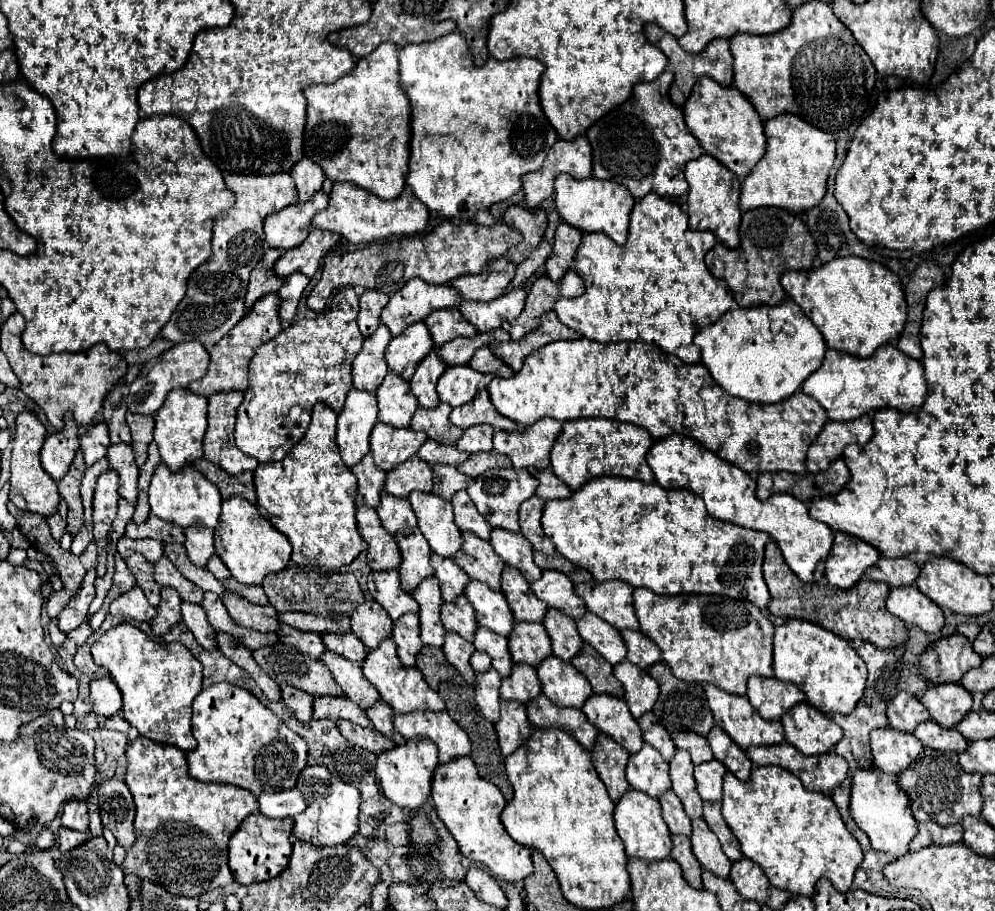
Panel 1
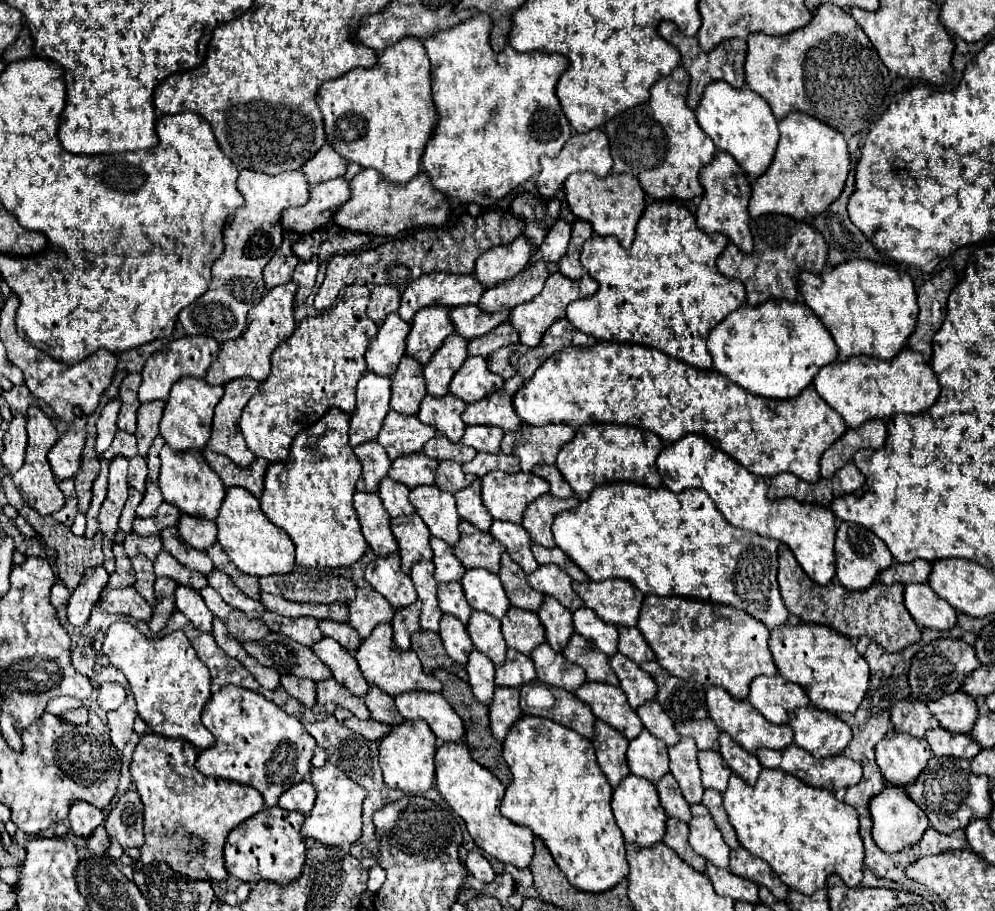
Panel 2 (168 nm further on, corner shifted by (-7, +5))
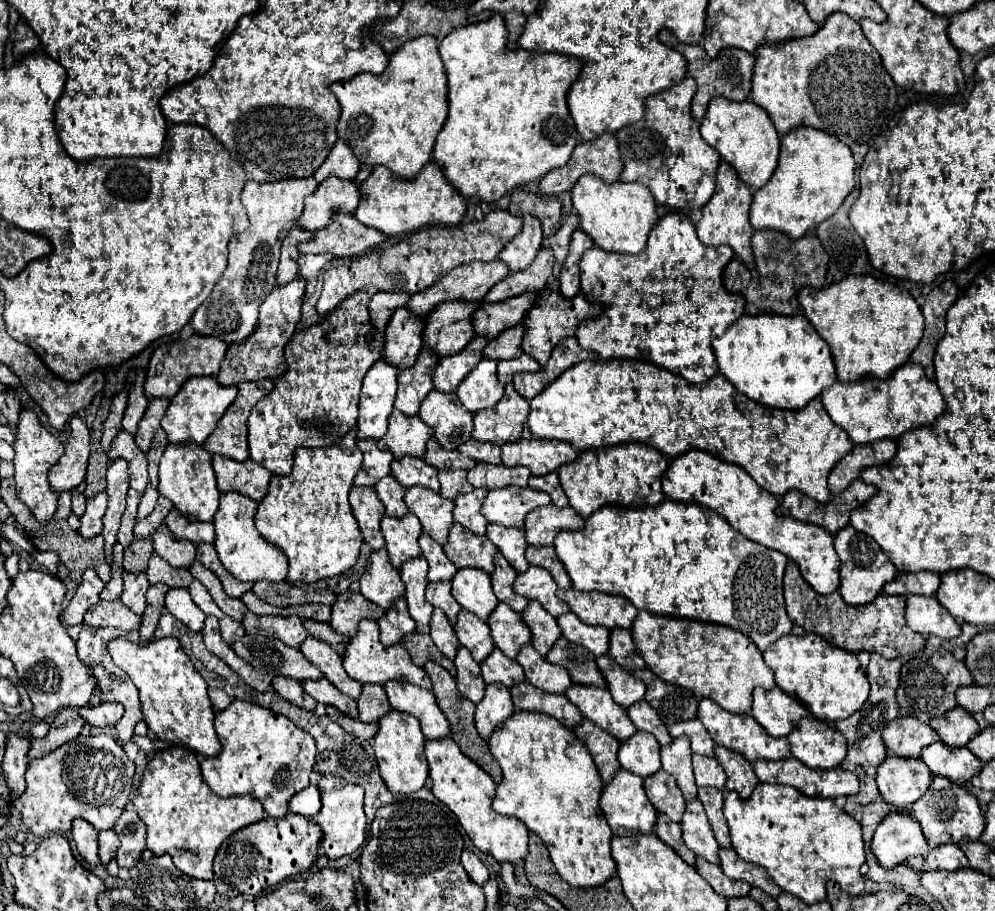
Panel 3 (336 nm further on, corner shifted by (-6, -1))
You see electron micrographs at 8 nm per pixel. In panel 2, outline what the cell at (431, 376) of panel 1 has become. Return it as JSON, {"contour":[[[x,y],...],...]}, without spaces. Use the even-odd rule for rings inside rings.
{"contour":[[[451,334],[443,346],[431,356],[423,366],[423,376],[427,382],[427,392],[431,396],[445,396],[449,392],[451,376],[461,368],[467,358],[467,340],[459,334]]]}

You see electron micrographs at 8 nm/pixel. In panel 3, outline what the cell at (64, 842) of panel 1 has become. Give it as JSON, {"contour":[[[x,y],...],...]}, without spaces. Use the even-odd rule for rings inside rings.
{"contour":[[[114,830],[100,832],[98,838],[100,838],[100,860],[102,860],[102,864],[108,864],[116,856],[120,840],[118,840],[118,836],[116,836]]]}

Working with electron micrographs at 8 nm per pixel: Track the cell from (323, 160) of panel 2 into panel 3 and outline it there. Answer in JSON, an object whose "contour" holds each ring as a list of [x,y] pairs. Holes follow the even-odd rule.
{"contour":[[[338,140],[336,146],[332,148],[330,156],[326,158],[326,162],[316,170],[314,178],[316,178],[316,182],[322,182],[330,176],[354,180],[358,170],[360,170],[360,160],[354,158],[354,152],[350,150],[350,146],[346,146],[346,142]]]}

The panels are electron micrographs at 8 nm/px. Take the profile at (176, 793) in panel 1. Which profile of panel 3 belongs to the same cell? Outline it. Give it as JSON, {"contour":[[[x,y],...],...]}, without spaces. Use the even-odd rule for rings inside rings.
{"contour":[[[184,746],[156,752],[148,762],[142,784],[134,796],[134,808],[148,830],[148,848],[156,854],[170,854],[174,866],[200,880],[212,880],[212,860],[220,844],[236,830],[264,818],[264,808],[252,796],[216,796],[202,780],[196,754]]]}

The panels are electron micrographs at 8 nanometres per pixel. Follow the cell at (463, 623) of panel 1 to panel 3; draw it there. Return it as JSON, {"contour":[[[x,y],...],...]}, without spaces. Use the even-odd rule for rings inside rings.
{"contour":[[[444,580],[444,582],[430,582],[430,584],[426,586],[426,598],[430,600],[432,606],[444,610],[444,614],[446,614],[448,620],[450,620],[450,624],[456,622],[456,616],[458,616],[458,612],[460,612],[462,608],[460,608],[458,602],[452,598],[450,582],[448,582],[448,580]]]}

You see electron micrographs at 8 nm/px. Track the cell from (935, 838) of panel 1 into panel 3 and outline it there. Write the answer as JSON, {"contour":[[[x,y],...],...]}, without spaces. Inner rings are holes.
{"contour":[[[938,846],[926,858],[910,858],[908,866],[916,870],[960,870],[968,866],[968,858],[960,846]]]}

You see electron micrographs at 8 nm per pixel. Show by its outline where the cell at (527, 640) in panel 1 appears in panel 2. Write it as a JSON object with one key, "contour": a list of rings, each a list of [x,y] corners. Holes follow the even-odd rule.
{"contour":[[[511,606],[507,616],[503,616],[501,628],[507,646],[523,654],[531,654],[539,644],[545,642],[545,628],[539,616],[515,606]]]}

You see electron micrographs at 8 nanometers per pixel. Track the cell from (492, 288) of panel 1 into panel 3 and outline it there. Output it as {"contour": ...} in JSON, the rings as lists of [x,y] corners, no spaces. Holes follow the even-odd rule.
{"contour":[[[524,214],[522,220],[524,220],[522,232],[518,236],[514,236],[512,242],[508,242],[506,248],[502,248],[502,252],[498,256],[502,262],[506,262],[510,266],[512,272],[530,266],[530,262],[534,260],[534,256],[538,254],[538,250],[542,246],[540,220],[530,214]]]}

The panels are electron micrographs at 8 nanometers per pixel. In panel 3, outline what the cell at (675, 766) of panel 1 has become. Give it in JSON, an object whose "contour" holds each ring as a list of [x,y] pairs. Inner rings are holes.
{"contour":[[[686,736],[674,738],[672,744],[660,748],[660,760],[662,760],[662,770],[666,770],[670,776],[676,778],[676,784],[680,786],[682,794],[686,800],[696,798],[696,782],[692,774],[692,750],[690,750],[690,740]]]}

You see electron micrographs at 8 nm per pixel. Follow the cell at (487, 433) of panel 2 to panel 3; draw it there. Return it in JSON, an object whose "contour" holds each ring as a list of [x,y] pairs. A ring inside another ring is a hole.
{"contour":[[[470,440],[464,442],[458,448],[464,456],[474,458],[476,462],[486,462],[486,464],[500,464],[500,446],[494,442],[478,442],[478,440]]]}

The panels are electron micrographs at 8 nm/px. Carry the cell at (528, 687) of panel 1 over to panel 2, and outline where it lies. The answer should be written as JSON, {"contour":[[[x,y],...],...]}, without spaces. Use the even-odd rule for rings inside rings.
{"contour":[[[507,650],[507,662],[497,668],[495,682],[497,686],[509,686],[509,688],[519,688],[523,684],[529,684],[537,680],[537,672],[533,666],[531,656],[525,656],[517,650]]]}

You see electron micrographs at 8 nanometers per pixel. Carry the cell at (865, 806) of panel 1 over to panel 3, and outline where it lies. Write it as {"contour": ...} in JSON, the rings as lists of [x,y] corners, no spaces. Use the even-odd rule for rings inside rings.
{"contour":[[[892,812],[878,826],[872,840],[872,852],[880,866],[890,870],[906,862],[910,856],[926,856],[928,846],[918,822],[914,822],[910,814]]]}

